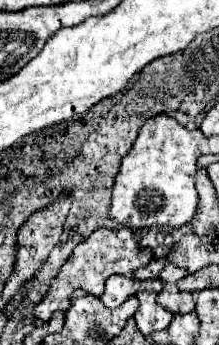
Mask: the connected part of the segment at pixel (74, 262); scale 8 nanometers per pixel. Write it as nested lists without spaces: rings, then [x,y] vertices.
[[[128,227],[96,229],[84,243],[80,243],[74,249],[72,257],[66,261],[66,265],[60,269],[58,277],[52,281],[52,287],[46,293],[44,301],[36,305],[34,315],[40,321],[48,321],[54,311],[68,311],[70,295],[76,289],[84,289],[84,291],[100,297],[102,291],[104,291],[104,283],[110,275],[132,275],[132,271],[136,271],[140,267],[146,267],[152,259],[154,259],[154,251],[152,249],[142,249],[136,243],[134,233]]]

